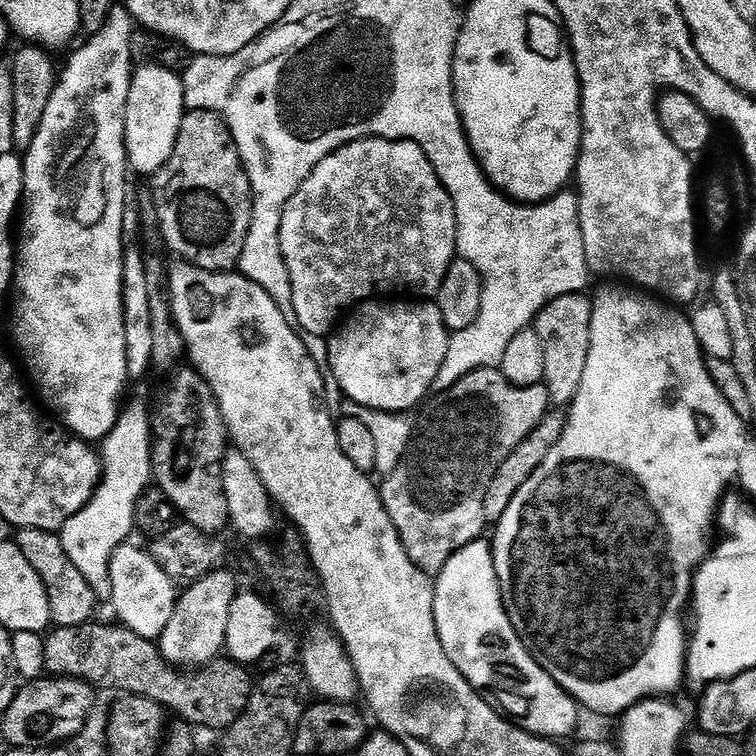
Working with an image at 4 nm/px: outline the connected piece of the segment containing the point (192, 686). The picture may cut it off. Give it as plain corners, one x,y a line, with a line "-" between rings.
95,622
80,627
55,627
45,637
45,671
58,678
84,680
103,691
117,692
158,702
175,717
192,727
227,731
244,712
254,687
245,665
228,658
188,671
164,660
153,641
134,634
126,627

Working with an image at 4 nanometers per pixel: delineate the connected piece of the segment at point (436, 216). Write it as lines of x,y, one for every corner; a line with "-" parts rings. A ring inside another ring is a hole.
379,138
355,140
342,146
334,154
322,158
322,162
318,162
316,169
309,174
306,182
302,182
302,186
296,191
294,198
290,198
290,202
285,206
282,214
280,241
286,270
290,270
295,323
309,336
327,337
341,323
345,314
351,313
365,300
435,297
436,291
442,286
442,278
446,278
446,270
450,270
453,260
458,256
454,202
448,191
442,186
434,166
430,164
430,158
424,153
422,146
418,146
413,140
381,140

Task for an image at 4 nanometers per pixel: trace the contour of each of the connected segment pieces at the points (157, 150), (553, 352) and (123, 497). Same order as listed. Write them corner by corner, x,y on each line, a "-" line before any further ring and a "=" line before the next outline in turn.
153,64
137,67
133,71
126,106
126,154
133,173
141,172
152,178
162,170
162,166
166,166
166,162
170,162
185,111
184,81
177,73
=
578,292
554,298
536,316
534,327
538,338
542,338
542,354
546,354
543,385
553,405
571,405
578,394
578,386
582,386
582,374
590,354
591,321
592,301
587,295
=
136,394
125,403
120,411
120,418
114,426
114,430
104,437
101,446
101,464
104,467
104,475
101,476
99,487
96,488
92,500
63,524
58,535
63,544
63,550
70,557
70,562
78,567
86,582
90,583
99,601
106,602
112,597
110,586
110,558
114,550
121,547
131,539
131,532
135,531
137,500
153,481
152,474
152,412
148,410
148,398
144,394

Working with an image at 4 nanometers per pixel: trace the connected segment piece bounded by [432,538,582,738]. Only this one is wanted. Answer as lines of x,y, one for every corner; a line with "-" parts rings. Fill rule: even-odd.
481,538
462,546
435,577
434,622
442,650
458,666
462,678
497,712
517,728
535,736
561,738
576,728
582,715
576,699
530,654
506,614
498,574
494,570
492,545

